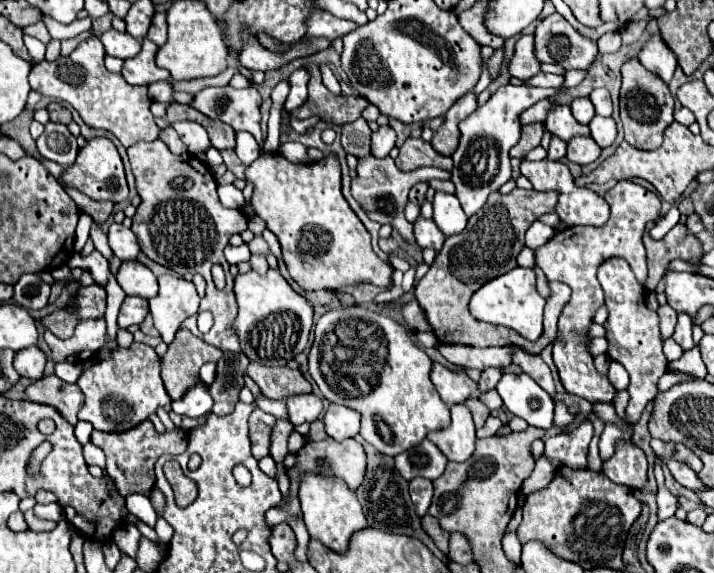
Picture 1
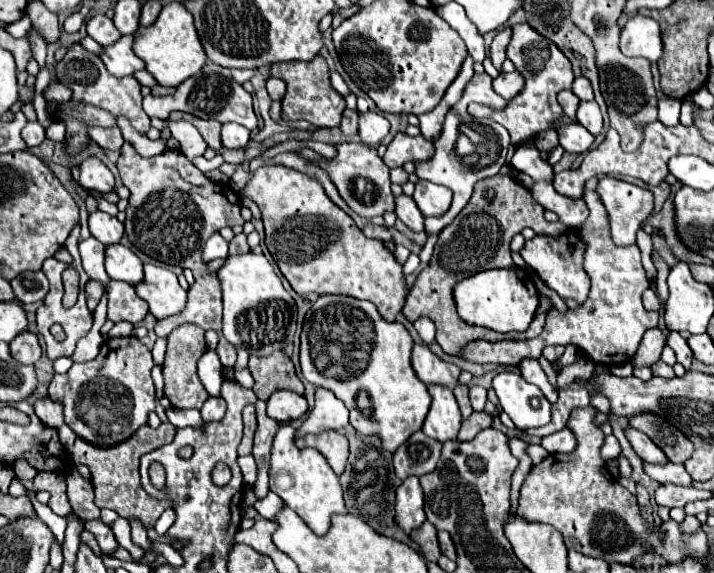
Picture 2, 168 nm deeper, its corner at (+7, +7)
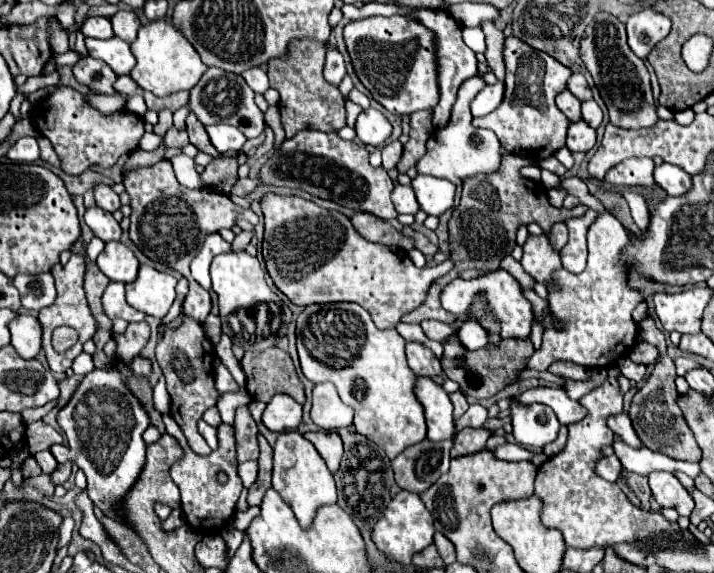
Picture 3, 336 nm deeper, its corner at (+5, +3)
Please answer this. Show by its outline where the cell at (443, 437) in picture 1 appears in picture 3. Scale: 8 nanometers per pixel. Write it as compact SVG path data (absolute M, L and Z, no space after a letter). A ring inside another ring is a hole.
M418 376L414 384L414 394L420 400L426 416L428 438L430 440L448 440L454 436L456 426L452 418L452 402L442 386L432 378Z

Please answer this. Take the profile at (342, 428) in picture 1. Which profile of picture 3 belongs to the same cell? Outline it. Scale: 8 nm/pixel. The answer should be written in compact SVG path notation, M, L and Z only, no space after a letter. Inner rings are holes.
M322 382L312 392L312 422L322 430L338 430L352 424L352 408L346 406L334 384Z

